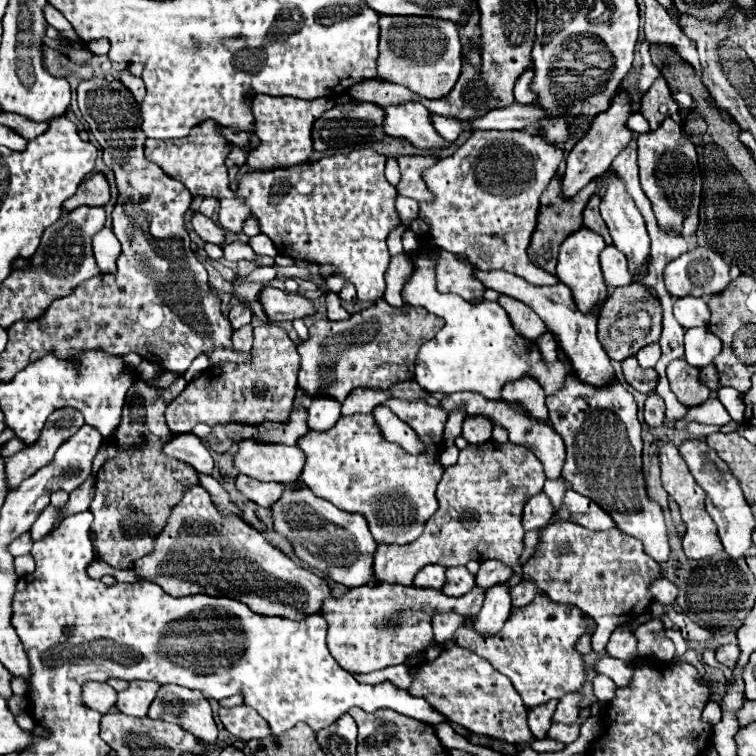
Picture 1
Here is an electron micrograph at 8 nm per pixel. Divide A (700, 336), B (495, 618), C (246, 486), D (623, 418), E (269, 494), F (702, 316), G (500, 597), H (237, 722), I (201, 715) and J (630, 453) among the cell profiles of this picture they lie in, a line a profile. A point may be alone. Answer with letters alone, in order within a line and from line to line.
A
B G
C E
D J
F
H
I

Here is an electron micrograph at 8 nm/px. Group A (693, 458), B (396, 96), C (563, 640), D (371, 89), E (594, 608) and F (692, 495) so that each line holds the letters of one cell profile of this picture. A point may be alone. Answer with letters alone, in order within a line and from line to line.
A
B D
C
E
F

